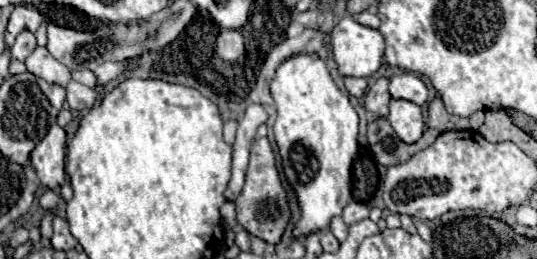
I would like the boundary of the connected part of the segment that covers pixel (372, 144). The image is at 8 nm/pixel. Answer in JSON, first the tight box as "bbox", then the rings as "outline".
{"bbox":[368,119,440,167],"outline":[[[376,119],[368,123],[368,147],[374,153],[376,161],[384,167],[392,167],[396,163],[408,161],[414,153],[422,151],[424,147],[432,145],[440,131],[436,129],[426,129],[422,139],[418,139],[414,145],[406,145],[398,135],[392,131],[388,119]]]}

